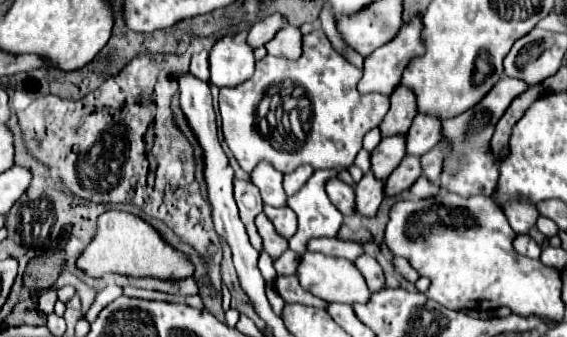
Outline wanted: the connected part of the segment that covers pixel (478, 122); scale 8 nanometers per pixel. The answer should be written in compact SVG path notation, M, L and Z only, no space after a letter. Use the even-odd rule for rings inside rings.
M503 77L487 93L487 97L483 97L483 101L479 101L479 105L441 123L441 141L449 145L447 157L443 161L443 173L441 173L443 189L459 193L463 197L471 197L471 195L487 195L489 197L495 193L495 183L499 181L499 159L493 157L493 153L491 153L491 147L489 147L491 137L495 133L497 121L501 119L501 115L505 113L509 103L519 93L523 93L527 87L529 85L519 79Z

